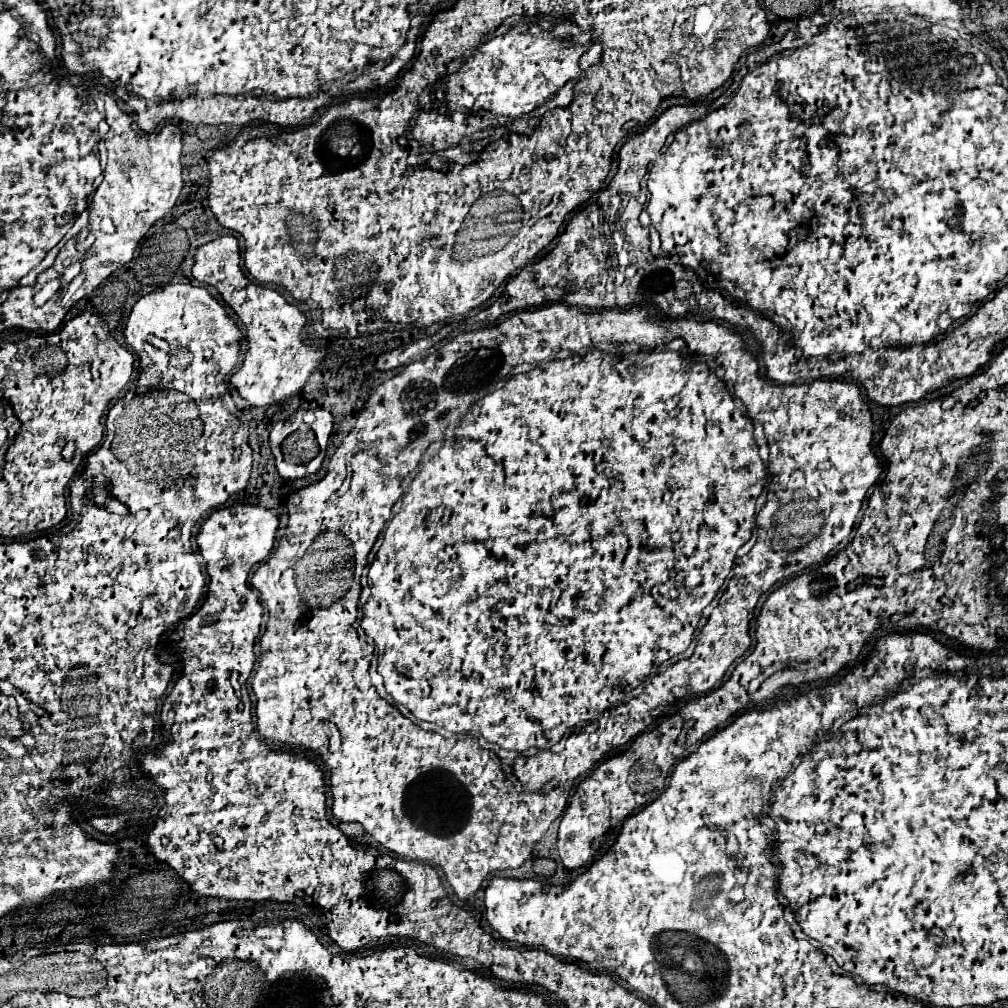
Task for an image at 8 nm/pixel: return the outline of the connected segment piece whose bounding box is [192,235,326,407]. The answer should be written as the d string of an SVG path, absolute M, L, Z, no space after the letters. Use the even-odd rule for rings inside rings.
M232 235L218 237L202 247L198 247L194 255L196 263L192 267L194 279L208 283L218 289L222 299L234 309L240 321L246 327L246 343L248 351L244 355L242 367L230 377L230 383L236 391L256 407L274 405L292 393L300 391L314 367L324 361L324 349L312 349L300 341L300 333L304 327L304 313L286 303L286 299L270 289L256 283L250 283L240 269L240 249L238 241Z

